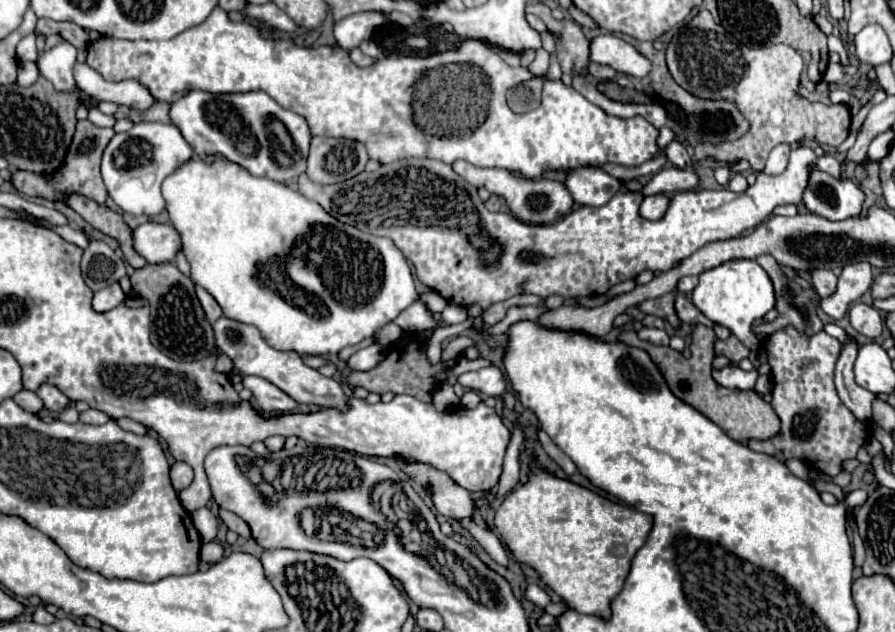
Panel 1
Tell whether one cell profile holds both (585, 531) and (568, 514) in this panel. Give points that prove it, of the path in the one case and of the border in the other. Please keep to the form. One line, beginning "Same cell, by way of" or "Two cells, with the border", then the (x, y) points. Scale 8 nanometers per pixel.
Same cell, by way of (585, 520)

